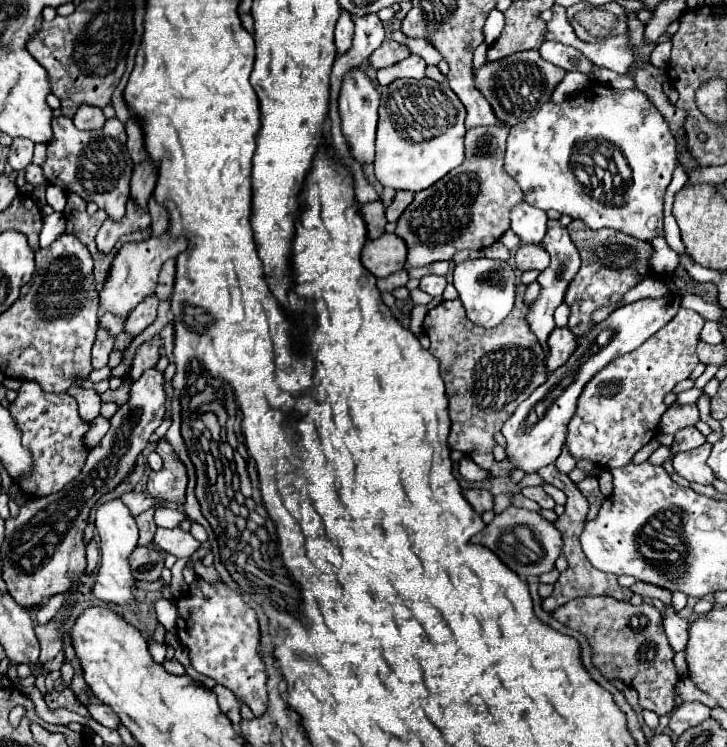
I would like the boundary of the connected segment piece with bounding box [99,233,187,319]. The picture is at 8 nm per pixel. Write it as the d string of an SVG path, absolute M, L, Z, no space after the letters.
M167 233L161 235L161 237L149 237L141 243L125 243L117 255L113 257L111 261L111 267L109 267L109 273L107 273L107 279L105 279L105 285L99 293L99 307L103 311L109 311L113 313L115 317L119 319L127 319L129 313L147 297L147 295L153 295L155 293L155 287L157 287L157 279L159 279L159 271L161 271L161 265L167 261L167 259L173 259L177 257L181 251L187 249L187 241L185 237L179 237L179 239L173 239L169 237Z

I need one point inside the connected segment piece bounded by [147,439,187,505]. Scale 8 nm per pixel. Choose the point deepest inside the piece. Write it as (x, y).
(171, 484)

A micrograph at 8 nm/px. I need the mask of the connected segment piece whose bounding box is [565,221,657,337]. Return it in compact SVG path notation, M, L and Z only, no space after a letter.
M571 221L567 225L567 231L575 243L575 247L581 253L581 269L569 283L569 289L565 293L565 301L571 307L569 313L569 329L579 337L589 333L589 329L595 327L591 321L595 309L609 307L615 303L621 303L623 295L641 283L645 277L657 277L651 267L651 257L655 253L653 245L649 241L639 241L627 233L619 233L615 229L589 229L581 221Z

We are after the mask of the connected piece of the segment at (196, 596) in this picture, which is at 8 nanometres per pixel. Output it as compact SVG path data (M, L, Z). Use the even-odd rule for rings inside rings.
M203 579L193 581L189 595L179 601L183 629L179 629L181 645L189 651L191 665L201 675L215 679L241 697L255 715L261 715L267 707L267 673L259 659L259 623L255 611L241 599L239 593L227 585L209 585Z

